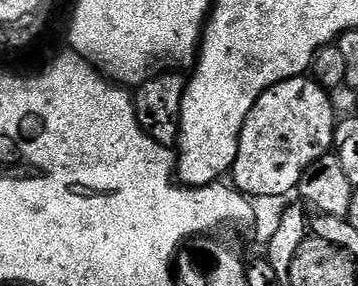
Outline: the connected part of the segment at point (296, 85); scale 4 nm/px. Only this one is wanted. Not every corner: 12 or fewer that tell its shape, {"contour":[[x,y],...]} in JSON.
{"contour":[[309,76],[263,92],[231,182],[281,198],[333,149],[330,91]]}

